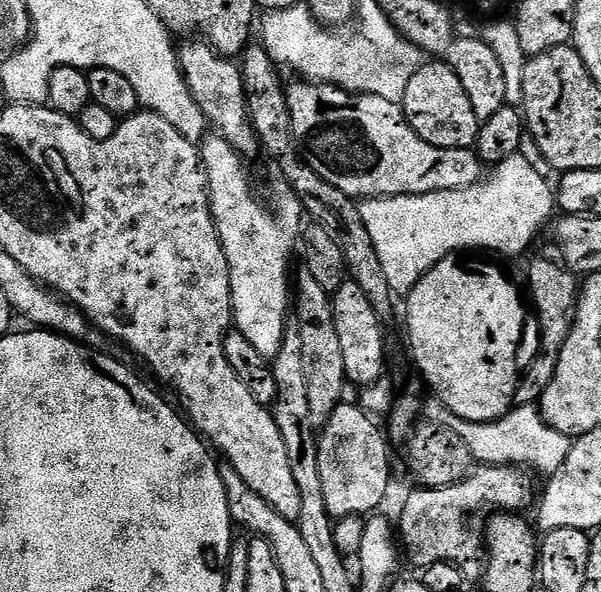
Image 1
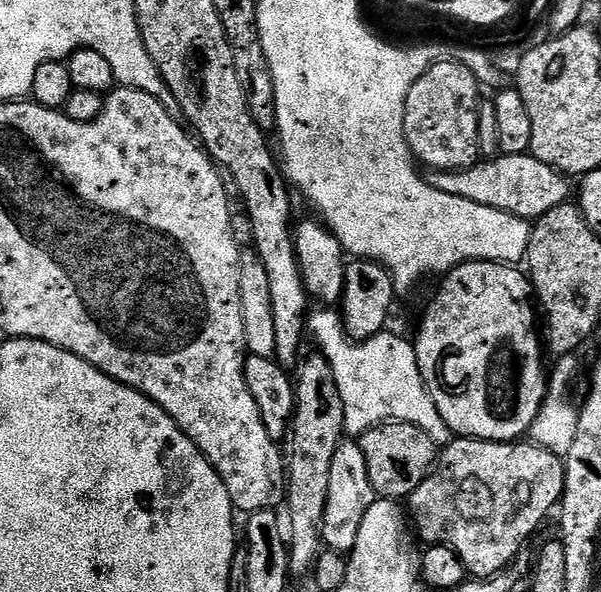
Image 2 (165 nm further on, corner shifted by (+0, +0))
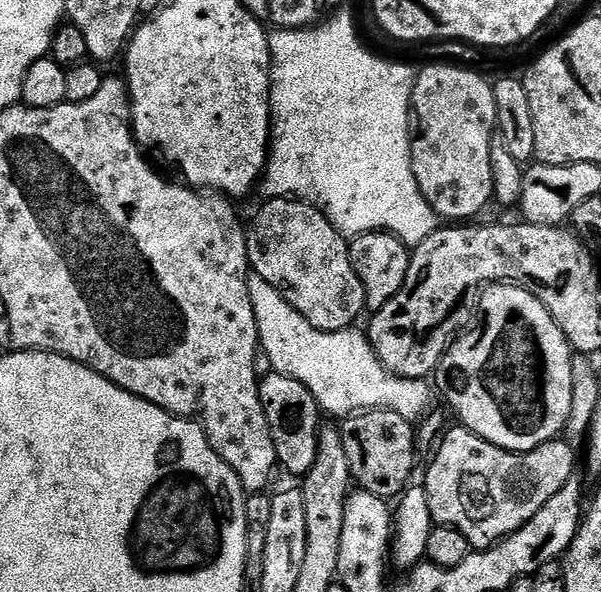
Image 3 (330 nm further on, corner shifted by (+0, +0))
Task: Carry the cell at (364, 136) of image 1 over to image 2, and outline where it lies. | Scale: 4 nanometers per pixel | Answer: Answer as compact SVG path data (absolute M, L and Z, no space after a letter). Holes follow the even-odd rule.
M531 154L522 156L498 155L481 159L473 168L457 172L436 172L430 183L442 190L442 194L454 194L458 198L470 198L470 202L478 202L478 206L490 206L494 210L502 210L514 214L523 220L534 222L548 210L569 199L569 177L563 172L546 166L546 162L538 162Z

